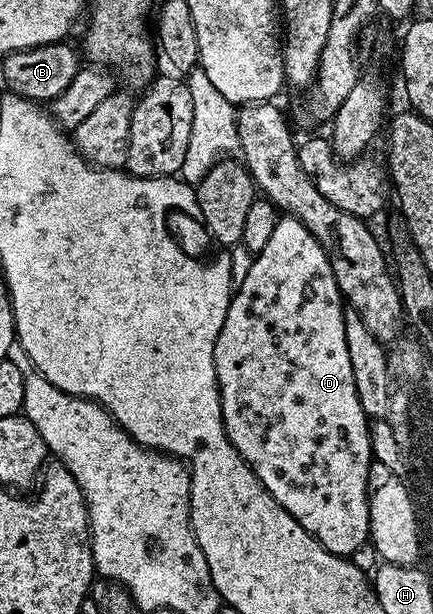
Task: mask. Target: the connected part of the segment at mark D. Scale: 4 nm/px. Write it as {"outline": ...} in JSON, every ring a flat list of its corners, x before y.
{"outline":[[293,216,279,217,267,246,253,255,253,262,248,276,244,279,244,284,240,284,238,289,233,291,228,316,224,316,224,328,220,328,220,336,216,340,214,363,224,428,236,452,240,452,240,456,244,456,244,460,254,469,264,488,268,488,268,492,276,500,276,504,285,508,322,547,333,554,354,556,362,545,367,545,370,536,368,474,372,455,370,453,370,422,360,404,360,396,356,392,356,380,352,374,352,360,348,358,348,340,344,334,345,319,344,299,325,248,300,219]]}

